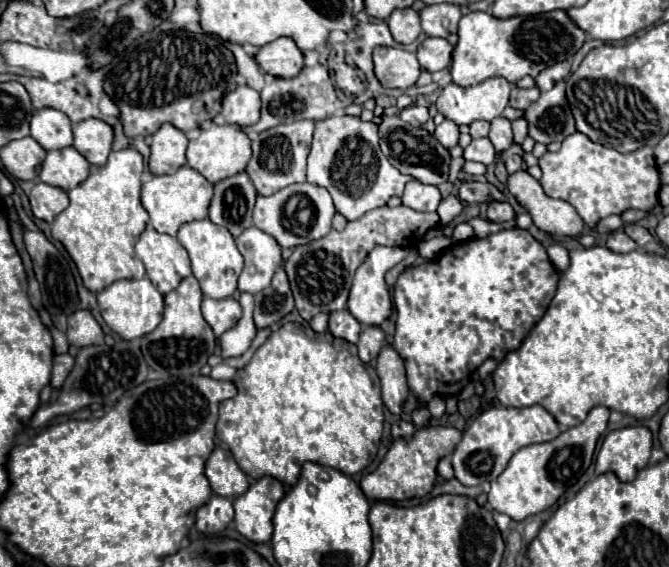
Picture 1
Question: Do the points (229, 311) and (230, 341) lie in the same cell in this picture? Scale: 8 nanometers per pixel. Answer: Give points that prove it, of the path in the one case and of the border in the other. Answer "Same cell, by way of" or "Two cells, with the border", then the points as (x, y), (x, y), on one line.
Two cells, with the border (218, 339), (227, 330), (233, 328), (241, 319), (242, 308), (239, 301)

